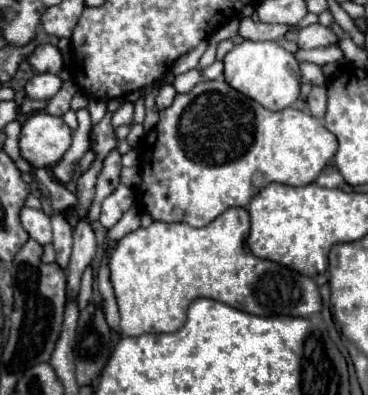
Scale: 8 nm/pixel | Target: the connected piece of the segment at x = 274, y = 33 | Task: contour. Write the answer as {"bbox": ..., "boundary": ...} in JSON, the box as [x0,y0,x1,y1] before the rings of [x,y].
{"bbox":[240,17,288,41],"boundary":[[[250,17],[240,21],[240,35],[250,41],[276,41],[284,37],[288,31],[286,25],[266,25],[266,23],[254,23]]]}

